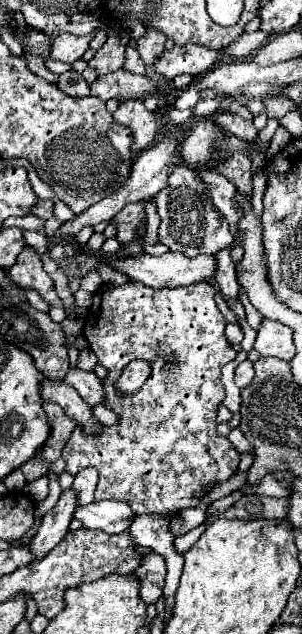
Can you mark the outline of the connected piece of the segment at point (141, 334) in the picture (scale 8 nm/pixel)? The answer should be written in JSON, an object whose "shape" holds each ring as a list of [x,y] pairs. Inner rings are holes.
{"shape":[[[130,282],[110,290],[98,290],[92,298],[90,316],[86,316],[84,338],[90,344],[90,350],[96,354],[98,364],[108,368],[108,378],[104,380],[106,402],[104,406],[114,410],[120,416],[120,424],[106,426],[98,436],[86,436],[76,428],[70,442],[64,448],[66,472],[76,476],[82,468],[94,466],[100,474],[96,488],[96,500],[118,498],[130,502],[134,514],[176,514],[178,510],[196,506],[194,492],[206,484],[218,484],[228,480],[240,462],[240,452],[232,448],[228,438],[218,436],[216,432],[216,412],[224,400],[224,386],[220,382],[220,372],[226,362],[236,358],[234,348],[224,336],[226,318],[218,310],[214,300],[216,290],[198,282],[184,288],[164,288],[154,290],[138,282]],[[130,360],[148,360],[152,362],[152,374],[146,384],[134,396],[118,396],[114,382],[118,372],[130,364]]]}

